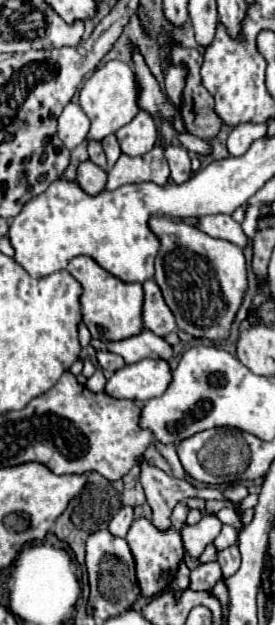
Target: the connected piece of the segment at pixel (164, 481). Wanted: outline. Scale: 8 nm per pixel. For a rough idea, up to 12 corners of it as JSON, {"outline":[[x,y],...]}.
{"outline":[[139,457],[141,485],[157,529],[171,527],[173,507],[187,497],[223,499]]}

